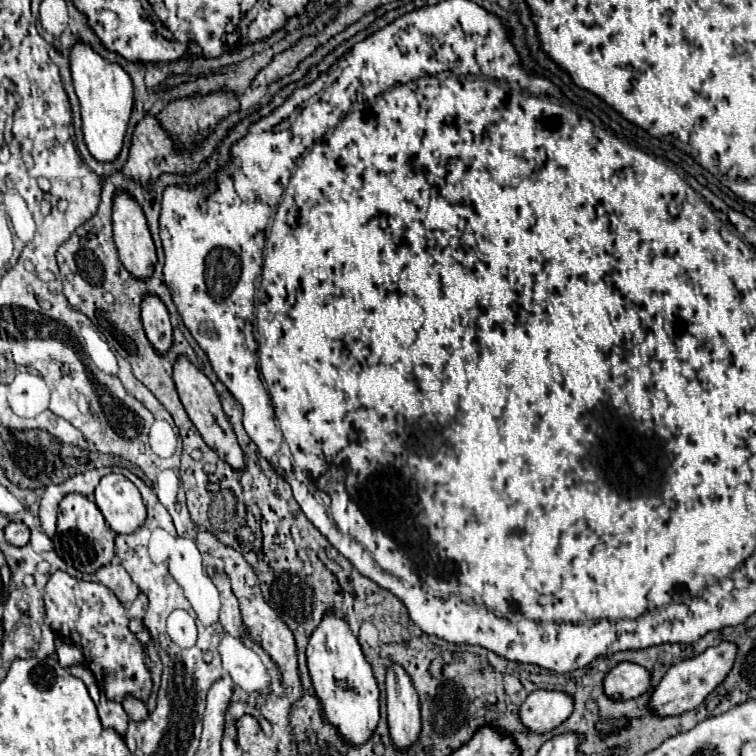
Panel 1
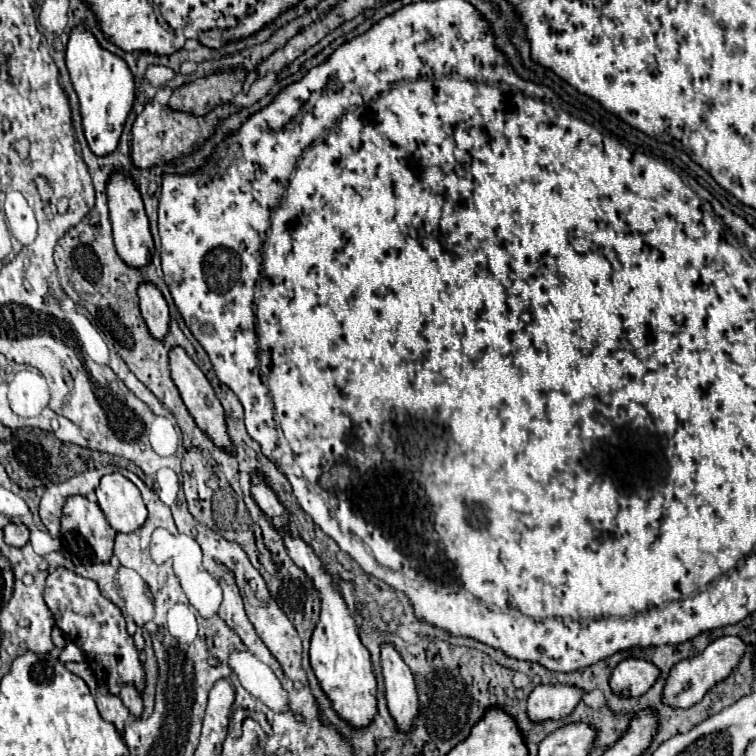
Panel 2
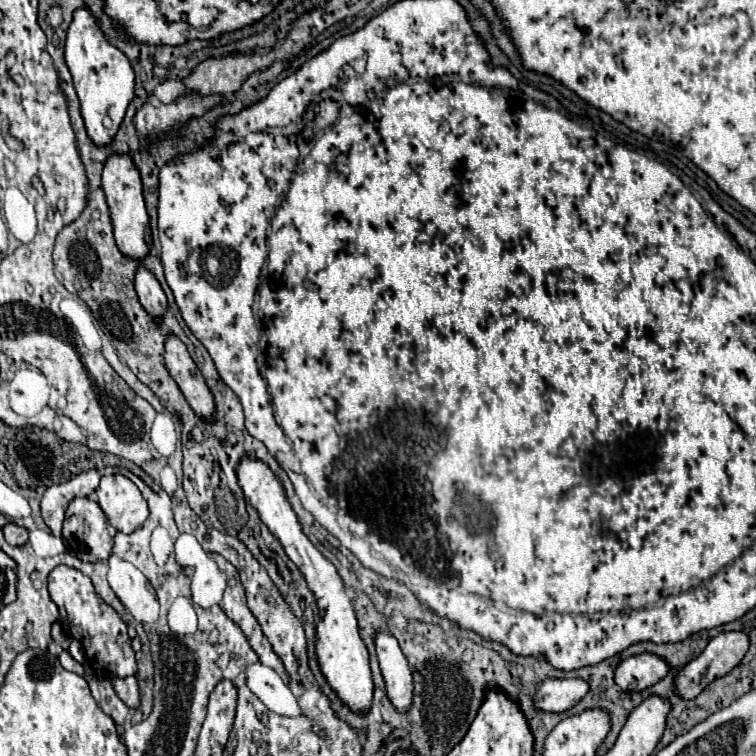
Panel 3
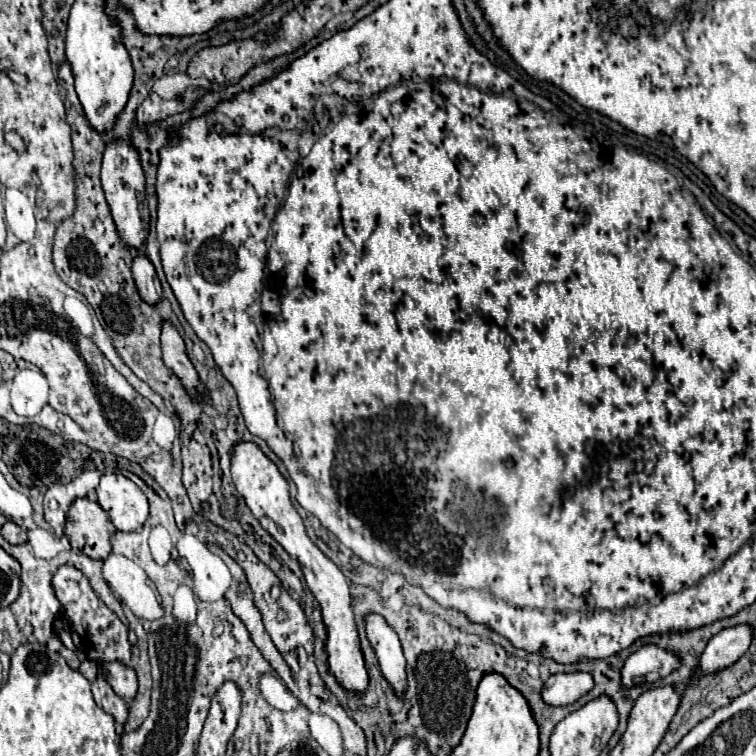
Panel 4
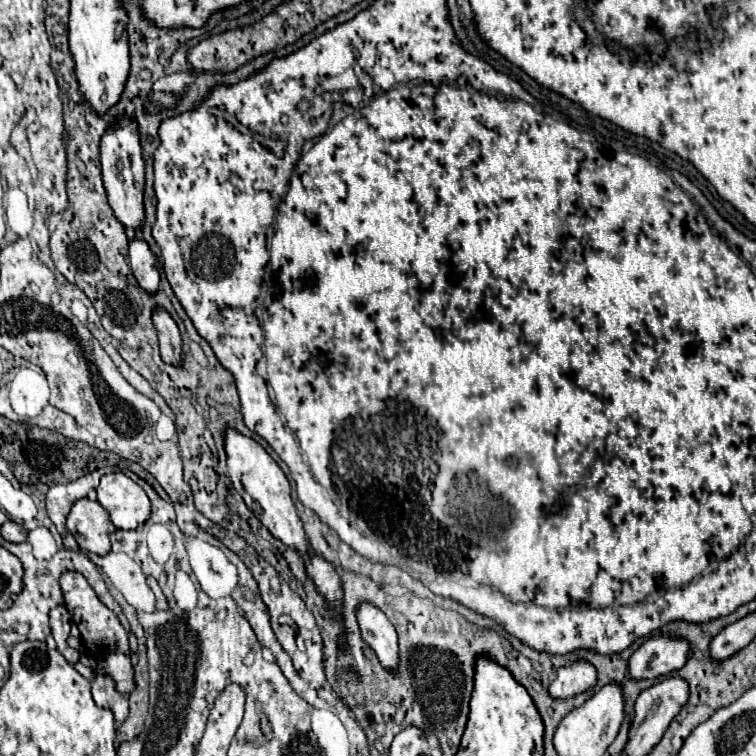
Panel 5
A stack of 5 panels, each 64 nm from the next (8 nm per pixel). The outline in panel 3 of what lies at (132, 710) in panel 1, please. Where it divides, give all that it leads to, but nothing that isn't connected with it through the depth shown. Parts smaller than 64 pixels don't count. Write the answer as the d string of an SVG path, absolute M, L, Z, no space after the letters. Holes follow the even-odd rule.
M110 676L110 682L118 694L118 698L128 706L128 708L138 708L140 702L140 694L138 694L138 684L136 684L136 676Z

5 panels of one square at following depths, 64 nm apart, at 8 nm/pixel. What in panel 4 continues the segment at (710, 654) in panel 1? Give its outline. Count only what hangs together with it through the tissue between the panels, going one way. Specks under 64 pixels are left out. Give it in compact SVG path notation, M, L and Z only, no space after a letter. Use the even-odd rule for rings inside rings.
M750 624L724 628L708 642L700 660L698 674L712 674L712 672L718 672L720 668L726 668L728 664L734 664L748 650L750 642L752 642Z

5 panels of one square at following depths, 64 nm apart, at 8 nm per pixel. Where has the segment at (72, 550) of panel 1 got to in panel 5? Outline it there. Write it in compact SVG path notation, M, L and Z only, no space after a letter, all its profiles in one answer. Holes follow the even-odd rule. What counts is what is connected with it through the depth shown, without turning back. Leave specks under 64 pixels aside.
M80 498L70 510L66 526L82 550L98 556L110 552L110 518L100 502Z

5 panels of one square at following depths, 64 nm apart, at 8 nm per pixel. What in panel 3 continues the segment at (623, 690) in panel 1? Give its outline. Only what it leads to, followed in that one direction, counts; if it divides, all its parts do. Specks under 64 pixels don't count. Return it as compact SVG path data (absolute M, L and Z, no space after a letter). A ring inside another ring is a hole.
M650 652L630 656L616 668L616 684L624 692L642 692L662 680L670 672L670 664Z

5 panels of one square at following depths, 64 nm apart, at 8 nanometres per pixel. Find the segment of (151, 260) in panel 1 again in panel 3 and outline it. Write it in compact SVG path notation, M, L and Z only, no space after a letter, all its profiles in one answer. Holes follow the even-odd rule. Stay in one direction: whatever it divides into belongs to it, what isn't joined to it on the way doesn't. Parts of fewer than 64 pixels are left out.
M112 154L102 172L102 188L106 194L106 202L110 206L110 216L114 224L114 238L118 248L130 258L144 258L152 246L148 212L142 196L142 178L130 154Z

